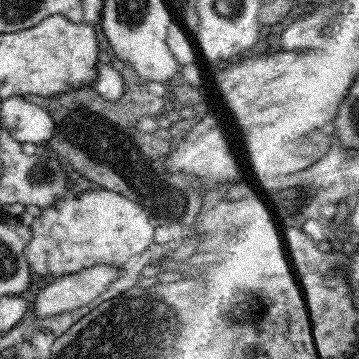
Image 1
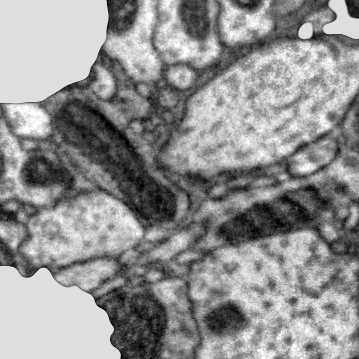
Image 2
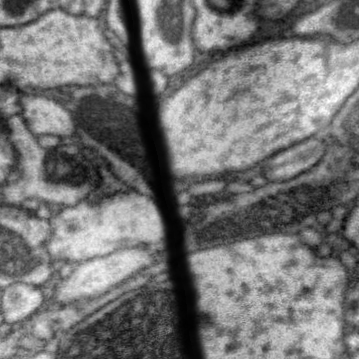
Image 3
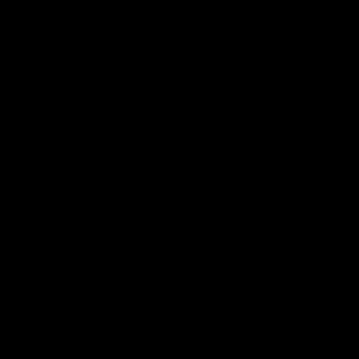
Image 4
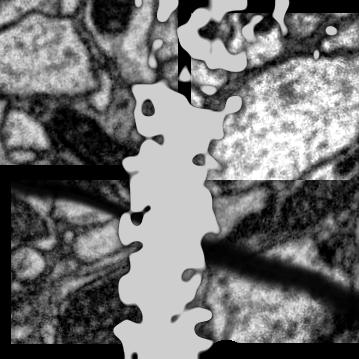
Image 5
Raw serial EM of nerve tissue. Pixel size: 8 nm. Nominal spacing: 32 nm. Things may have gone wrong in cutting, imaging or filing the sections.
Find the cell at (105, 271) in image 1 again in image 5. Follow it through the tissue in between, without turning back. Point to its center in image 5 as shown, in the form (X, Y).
(89, 245)

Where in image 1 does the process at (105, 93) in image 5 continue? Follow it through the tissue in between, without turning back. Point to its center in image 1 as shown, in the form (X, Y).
(109, 83)

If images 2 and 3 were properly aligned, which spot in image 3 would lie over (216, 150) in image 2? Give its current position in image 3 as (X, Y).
(182, 157)

